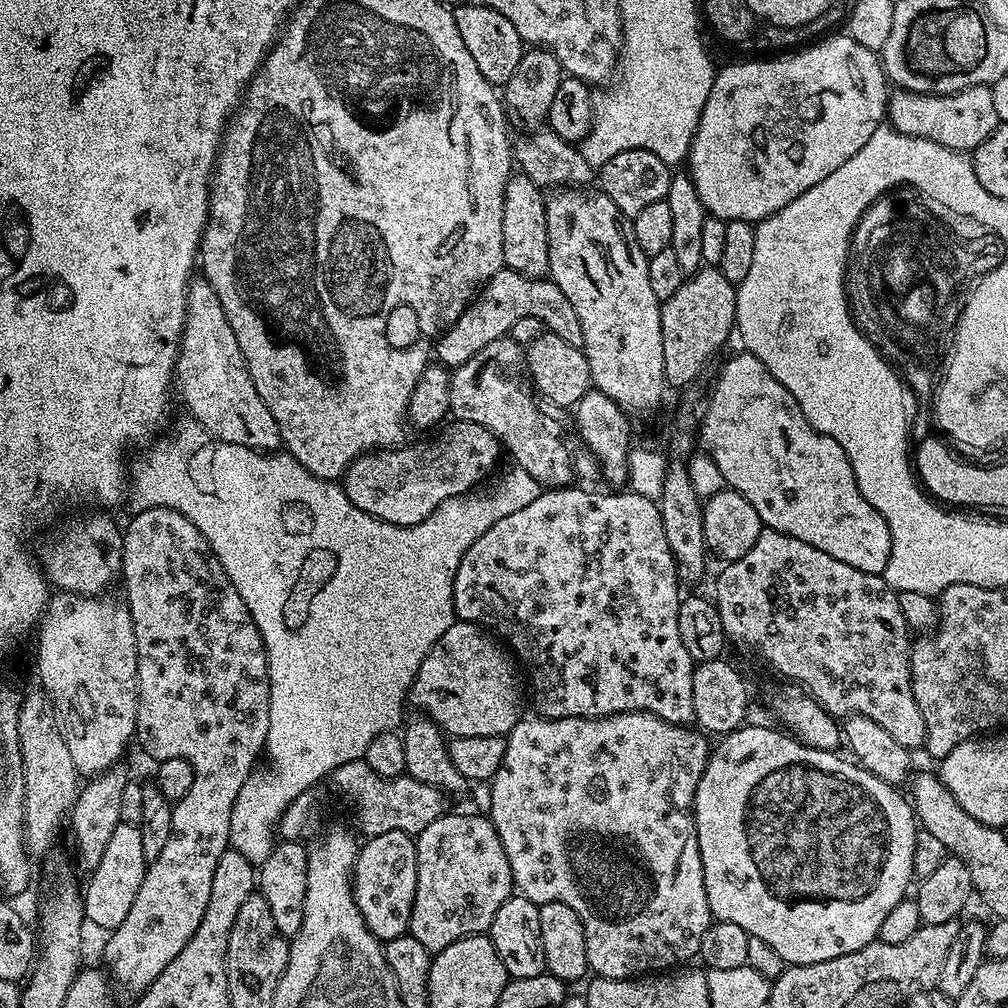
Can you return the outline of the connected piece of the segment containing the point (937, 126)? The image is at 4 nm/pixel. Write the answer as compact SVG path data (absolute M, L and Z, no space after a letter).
M987 84L969 86L966 90L933 96L930 92L905 92L896 90L889 95L886 120L902 134L914 138L926 138L946 146L950 150L971 153L1000 125L998 114L994 110L991 87Z

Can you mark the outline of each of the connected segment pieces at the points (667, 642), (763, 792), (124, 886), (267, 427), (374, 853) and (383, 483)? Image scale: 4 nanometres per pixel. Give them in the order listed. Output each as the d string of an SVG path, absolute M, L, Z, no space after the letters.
M569 486L541 491L540 496L534 498L534 502L530 502L530 506L522 506L522 510L514 510L514 514L506 514L506 518L494 522L494 526L490 526L490 530L486 530L486 534L482 534L482 538L478 538L474 542L474 546L470 546L470 550L466 550L466 554L462 554L462 562L458 566L452 587L452 601L456 611L456 620L478 624L481 628L495 634L501 641L506 642L507 647L514 653L515 659L519 661L522 668L522 663L524 663L524 668L528 671L528 680L532 683L532 700L536 703L535 711L547 719L557 720L559 716L615 716L618 712L649 712L671 724L691 725L696 718L694 714L694 682L692 681L694 661L690 658L686 646L682 646L682 634L678 634L678 606L682 599L682 585L676 574L676 563L672 557L670 542L666 542L666 530L662 530L662 514L660 513L659 503L650 498L642 498L642 494L638 494L634 490L628 490L628 492L616 492L620 490L587 492L589 490L587 487L576 487Z
M741 726L735 732L727 733L721 739L724 741L717 748L715 745L711 749L708 765L698 782L694 815L708 905L715 919L735 922L742 926L742 930L746 930L749 936L762 938L766 946L774 946L785 965L813 964L838 958L842 954L854 954L854 950L862 950L862 946L879 937L886 914L890 914L890 910L894 910L898 902L905 900L913 887L914 842L918 831L915 811L909 797L905 793L903 796L899 787L882 782L882 778L870 774L860 767L859 763L851 759L843 760L836 752L807 748L791 735L783 731L775 732L774 728Z
M120 823L106 845L102 862L87 877L88 885L82 888L84 897L84 918L89 925L111 930L122 926L134 898L138 895L138 886L142 886L146 861L142 854L142 834L135 824Z
M205 278L188 281L186 318L180 351L176 354L174 384L188 407L187 415L198 421L209 437L265 454L281 447L278 422L274 422L274 414L270 414L258 390L254 390L238 338L234 338L234 330L226 322L226 312L218 302L218 294L214 294L214 286Z
M390 830L390 834L378 834L365 839L359 845L356 864L352 867L352 893L366 926L381 942L393 940L408 932L408 923L414 906L417 882L416 841L413 837L408 836L405 832Z
M452 422L445 436L436 436L425 444L408 442L403 446L377 448L364 453L344 471L342 487L358 510L394 526L414 526L430 518L430 514L434 514L434 510L446 502L446 498L471 493L479 485L476 483L483 478L484 468L492 468L499 462L500 452L502 456L500 437L492 429L467 422Z

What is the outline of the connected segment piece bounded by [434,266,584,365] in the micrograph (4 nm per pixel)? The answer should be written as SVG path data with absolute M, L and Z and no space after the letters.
M503 267L498 274L494 274L481 287L480 291L472 298L472 303L466 306L466 310L458 318L458 322L454 322L452 328L447 328L445 332L441 332L435 341L436 352L434 348L434 356L437 361L447 361L447 356L452 356L451 363L458 365L463 360L469 360L474 354L478 354L478 350L485 348L490 342L494 342L499 336L509 335L514 326L514 322L518 322L518 318L526 318L527 316L537 316L545 326L551 326L558 338L562 338L566 342L577 346L583 345L582 330L578 322L578 314L574 314L574 306L570 306L570 298L566 298L566 294L562 294L562 290L558 290L558 286L551 278L537 278L535 276L527 276L521 272L514 271L513 268Z

